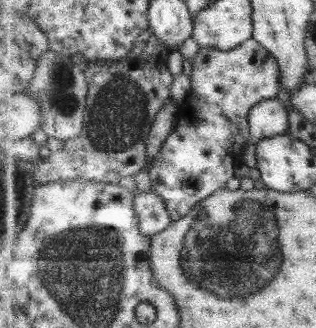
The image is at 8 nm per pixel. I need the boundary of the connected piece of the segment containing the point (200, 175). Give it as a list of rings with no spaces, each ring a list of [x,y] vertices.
[[[254,37],[248,39],[247,42],[242,43],[239,47],[232,49],[231,51],[219,51],[215,48],[199,48],[196,56],[190,60],[192,65],[191,75],[191,95],[185,101],[184,106],[179,108],[177,112],[177,127],[175,131],[167,138],[167,141],[163,144],[161,153],[154,159],[154,162],[149,169],[149,177],[151,179],[151,191],[158,195],[165,202],[167,211],[171,214],[172,221],[183,219],[200,201],[207,199],[217,191],[225,189],[229,179],[235,177],[237,173],[237,167],[241,165],[241,155],[243,155],[243,149],[247,143],[253,142],[253,137],[250,134],[249,118],[251,110],[258,104],[266,99],[277,98],[279,95],[279,86],[281,85],[282,71],[277,61],[277,58],[266,47],[263,47]]]

